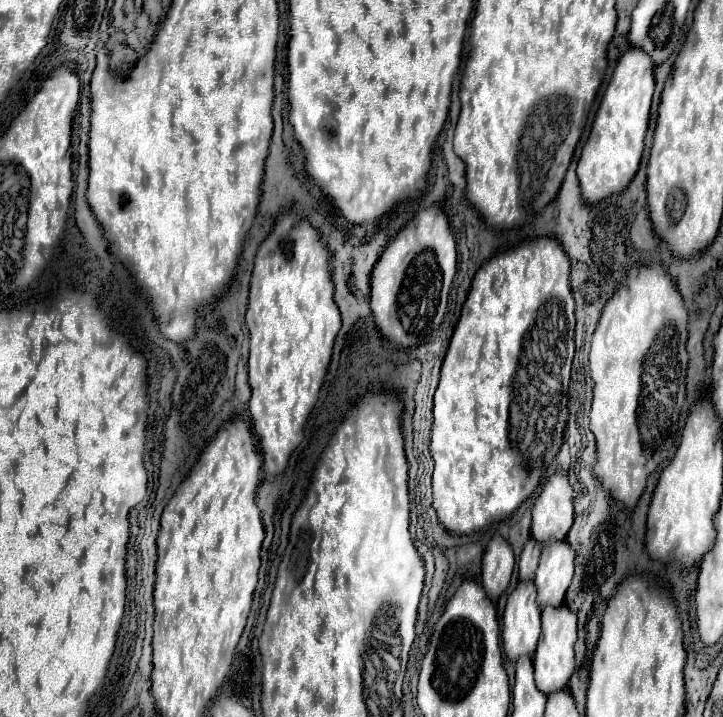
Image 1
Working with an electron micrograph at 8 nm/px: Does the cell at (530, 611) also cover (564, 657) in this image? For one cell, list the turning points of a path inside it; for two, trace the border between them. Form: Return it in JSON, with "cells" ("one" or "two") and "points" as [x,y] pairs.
{"cells":"two","points":[[533,658],[534,654],[536,653],[537,645],[542,633],[541,613],[543,607]]}

